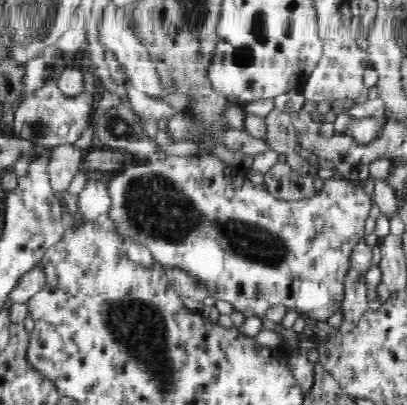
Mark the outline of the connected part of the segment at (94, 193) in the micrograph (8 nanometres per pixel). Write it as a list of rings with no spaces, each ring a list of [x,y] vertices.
[[[102,176],[91,178],[77,196],[76,208],[80,217],[85,221],[102,220],[109,205],[108,190]]]

